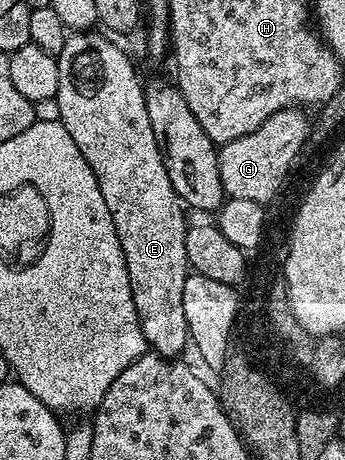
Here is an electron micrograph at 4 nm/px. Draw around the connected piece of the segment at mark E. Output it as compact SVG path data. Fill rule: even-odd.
M75 30L64 40L63 49L57 58L61 74L61 82L54 98L54 103L59 104L57 119L63 123L65 130L69 130L73 142L77 142L81 158L89 162L89 170L93 170L97 186L101 186L101 198L105 198L105 206L109 206L113 226L125 254L129 286L133 290L133 306L137 306L137 318L147 339L147 347L158 356L175 358L189 344L185 306L181 302L181 294L189 275L185 254L188 213L179 195L173 190L173 182L169 182L169 174L165 170L159 149L159 139L155 137L153 122L145 106L147 94L144 81L139 81L134 62L113 41L106 38L111 39L99 30Z

